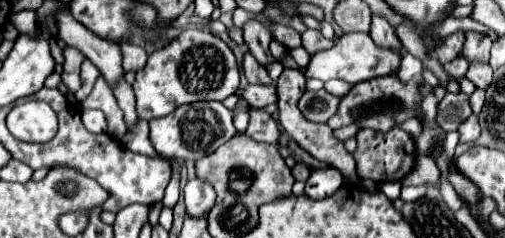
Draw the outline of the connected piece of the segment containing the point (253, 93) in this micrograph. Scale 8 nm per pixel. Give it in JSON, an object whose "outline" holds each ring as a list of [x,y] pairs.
{"outline":[[[248,85],[242,93],[244,99],[252,107],[266,107],[276,103],[276,87],[262,87],[262,85]]]}

